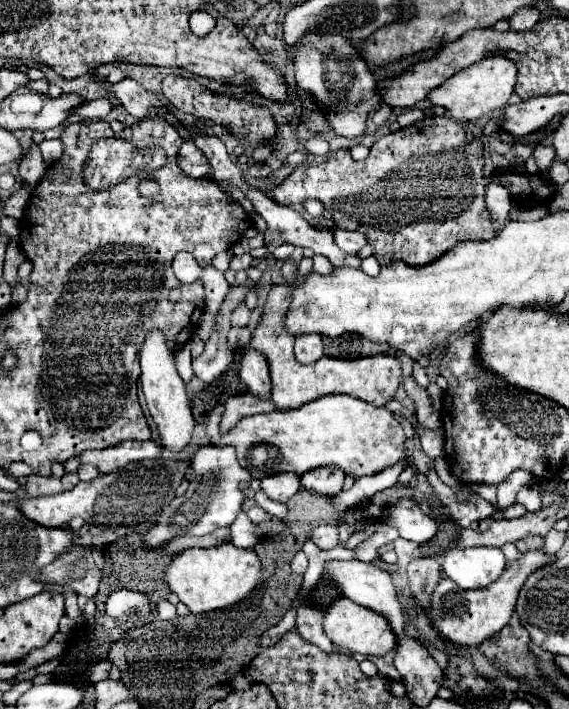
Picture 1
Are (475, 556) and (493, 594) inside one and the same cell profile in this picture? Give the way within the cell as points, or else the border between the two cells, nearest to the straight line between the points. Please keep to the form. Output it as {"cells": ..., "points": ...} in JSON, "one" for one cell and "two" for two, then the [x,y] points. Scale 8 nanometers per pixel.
{"cells":"two","points":[[444,577],[447,580],[452,580],[460,589],[474,590],[486,588],[498,580],[498,577],[504,572],[507,562]]}

